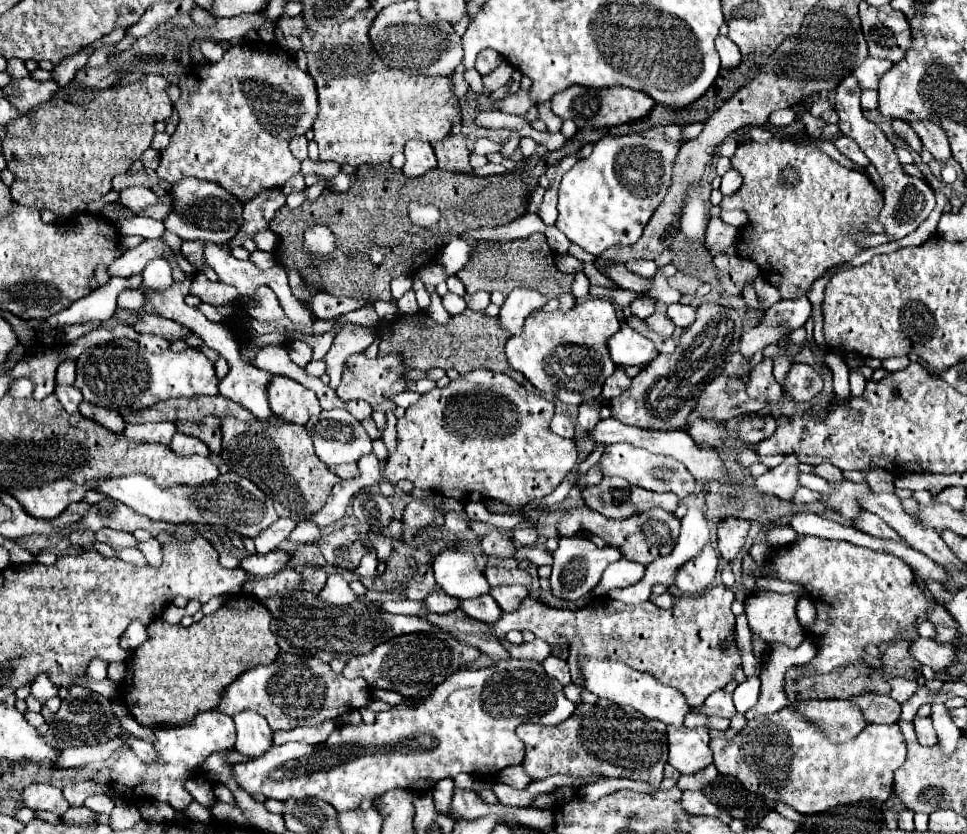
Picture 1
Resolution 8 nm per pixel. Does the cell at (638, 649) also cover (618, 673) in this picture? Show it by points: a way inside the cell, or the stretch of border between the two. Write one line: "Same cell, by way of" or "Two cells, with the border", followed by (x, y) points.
Two cells, with the border (580, 660), (609, 659), (625, 663), (627, 666), (638, 671), (648, 672), (654, 675), (660, 683), (676, 688), (685, 697), (687, 704), (692, 709)

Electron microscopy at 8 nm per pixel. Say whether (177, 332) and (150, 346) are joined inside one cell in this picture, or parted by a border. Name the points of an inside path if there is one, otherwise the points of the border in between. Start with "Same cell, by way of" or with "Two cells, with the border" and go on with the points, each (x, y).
Two cells, with the border (140, 334), (154, 334), (155, 336), (165, 338), (165, 340), (168, 340), (170, 343)

